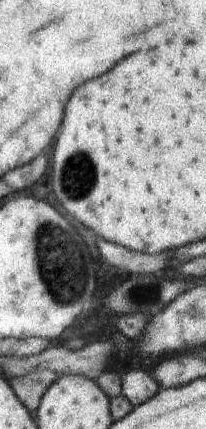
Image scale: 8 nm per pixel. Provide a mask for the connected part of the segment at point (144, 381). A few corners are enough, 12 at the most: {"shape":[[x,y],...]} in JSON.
{"shape":[[131,370],[122,394],[133,407],[160,389],[151,372]]}

